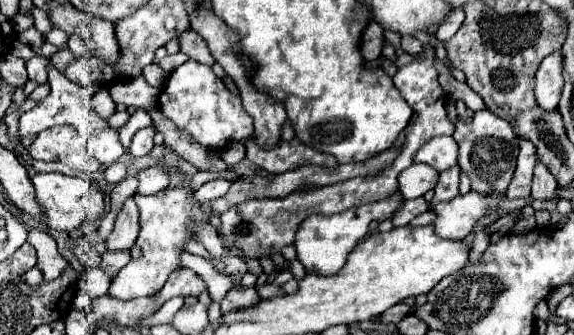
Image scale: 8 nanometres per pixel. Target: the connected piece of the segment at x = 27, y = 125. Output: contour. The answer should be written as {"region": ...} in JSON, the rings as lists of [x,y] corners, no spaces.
{"region":[[[48,67],[48,85],[50,85],[50,95],[46,99],[42,99],[32,111],[24,113],[20,119],[20,137],[30,135],[30,133],[40,133],[48,127],[54,125],[74,125],[74,127],[84,127],[86,131],[96,131],[96,129],[108,129],[108,121],[100,119],[92,109],[90,109],[90,99],[94,93],[98,93],[102,87],[98,85],[90,85],[90,87],[82,87],[76,83],[70,83],[70,79],[66,79],[56,67]]]}

